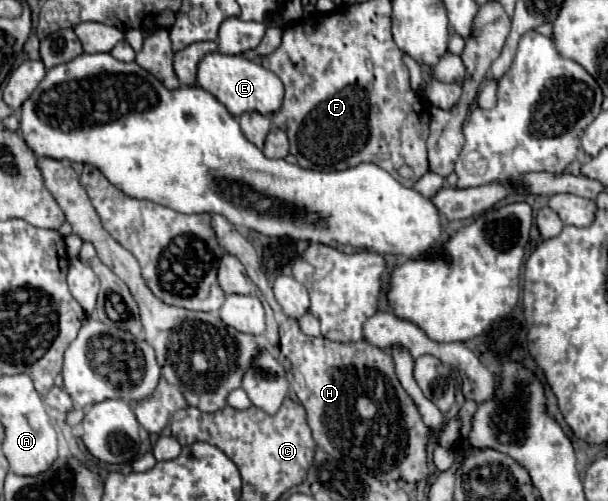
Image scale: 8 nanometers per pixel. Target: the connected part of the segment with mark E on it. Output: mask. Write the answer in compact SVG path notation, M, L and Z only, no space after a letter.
M208 53L198 65L198 85L208 93L216 95L220 103L234 115L240 117L242 113L256 111L260 115L274 115L284 99L284 85L282 81L262 67L256 61L248 61L244 55L224 55L224 53Z

